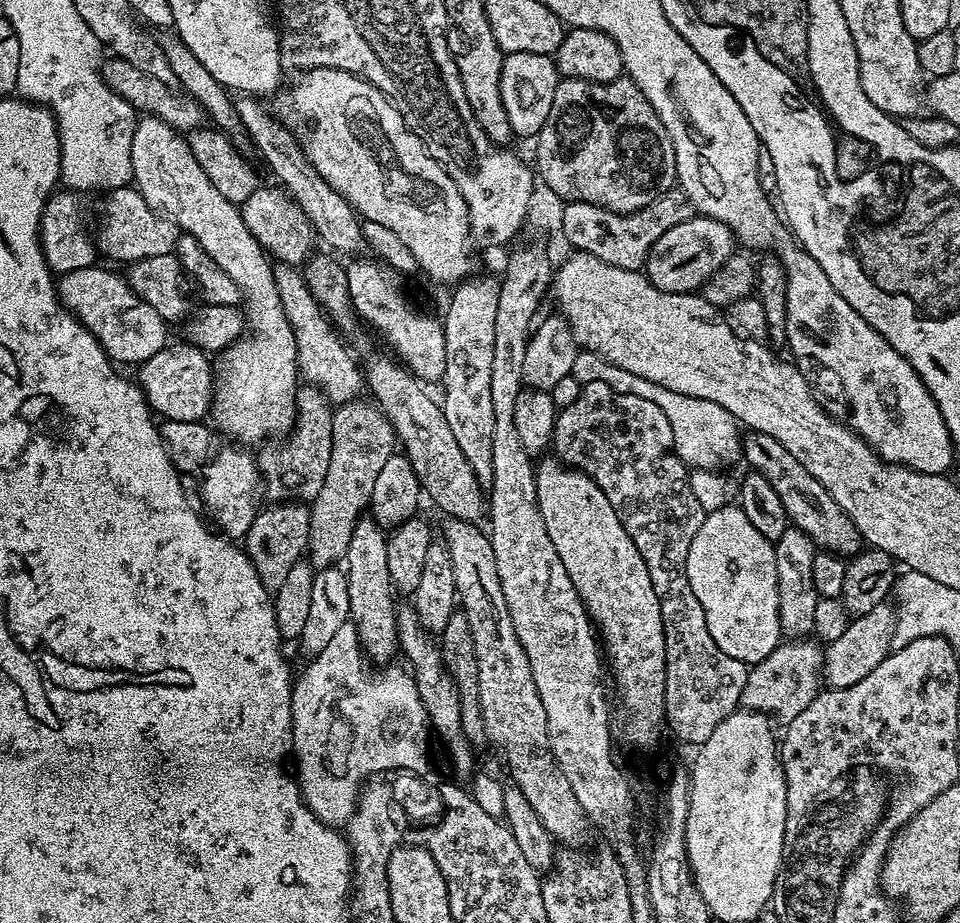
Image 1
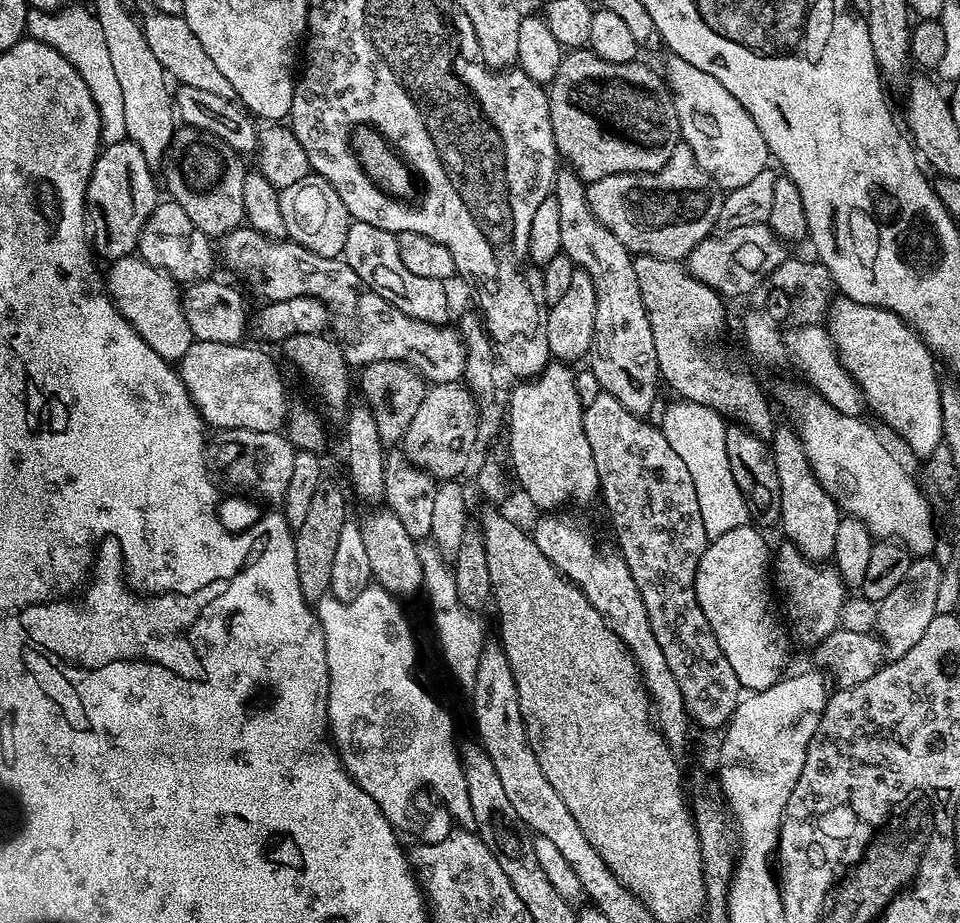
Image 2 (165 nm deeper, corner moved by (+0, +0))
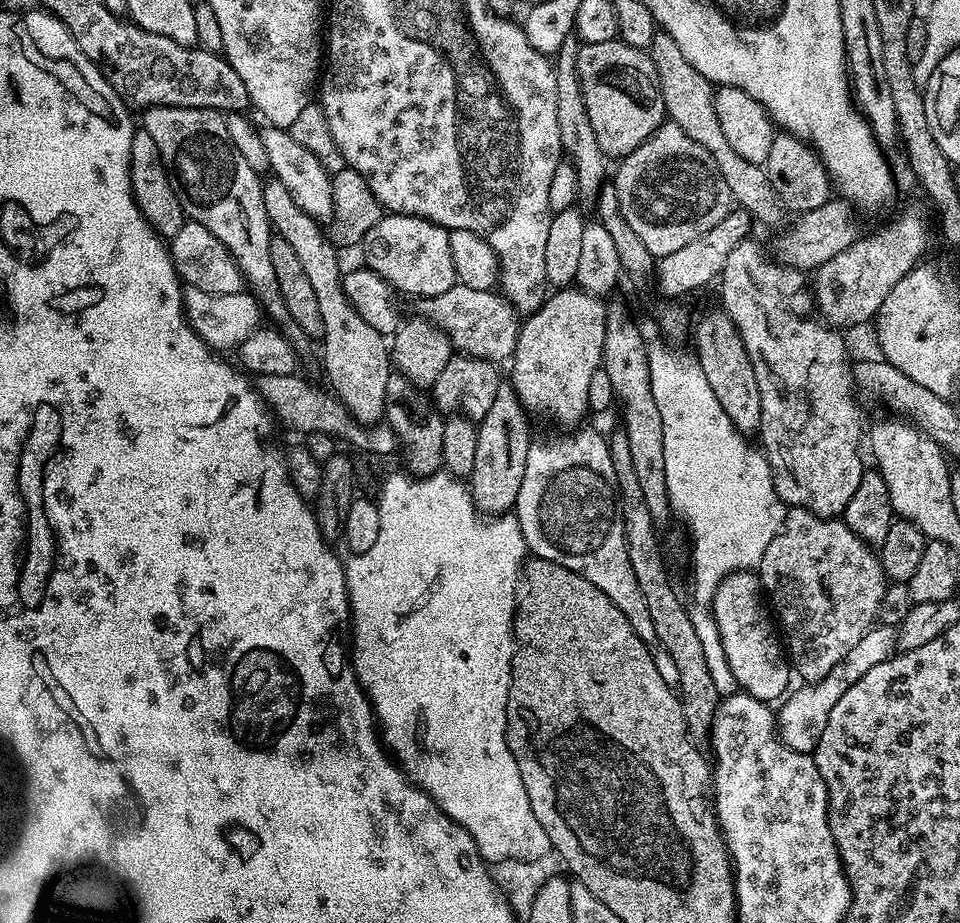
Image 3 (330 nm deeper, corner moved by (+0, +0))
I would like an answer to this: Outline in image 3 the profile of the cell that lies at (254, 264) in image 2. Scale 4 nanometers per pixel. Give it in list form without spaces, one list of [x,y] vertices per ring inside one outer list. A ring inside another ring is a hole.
[[[458,282],[446,290],[446,294],[425,296],[417,299],[415,304],[419,315],[448,335],[457,353],[493,362],[511,361],[522,320],[511,302],[499,291],[470,290],[470,286]]]

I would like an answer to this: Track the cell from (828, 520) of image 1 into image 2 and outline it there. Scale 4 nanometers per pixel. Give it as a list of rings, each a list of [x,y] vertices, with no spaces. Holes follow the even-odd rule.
[[[636,256],[634,274],[638,277],[638,290],[642,290],[642,306],[650,322],[650,334],[654,334],[654,354],[658,354],[660,378],[677,393],[679,399],[688,400],[698,406],[712,408],[719,416],[741,424],[758,438],[771,441],[778,422],[772,418],[772,404],[760,384],[740,364],[731,364],[726,353],[720,349],[720,331],[724,328],[725,297],[716,292],[706,282],[698,282],[687,267],[679,260]]]

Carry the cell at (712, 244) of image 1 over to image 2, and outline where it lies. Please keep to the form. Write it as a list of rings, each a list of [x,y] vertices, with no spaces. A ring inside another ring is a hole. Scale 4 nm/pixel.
[[[762,223],[738,226],[723,234],[708,236],[698,242],[698,246],[694,246],[692,253],[686,258],[686,267],[694,278],[698,278],[698,282],[706,282],[706,286],[710,286],[721,296],[731,298],[754,291],[772,271],[775,273],[779,270],[789,256],[784,241],[773,234],[767,223]]]

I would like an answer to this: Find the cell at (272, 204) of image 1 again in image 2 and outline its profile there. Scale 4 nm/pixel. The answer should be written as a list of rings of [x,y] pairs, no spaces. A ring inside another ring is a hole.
[[[309,174],[302,182],[279,189],[279,193],[287,239],[298,246],[306,246],[306,250],[314,250],[314,254],[322,254],[322,258],[343,257],[350,217],[342,198],[338,198],[338,190],[334,190],[326,178]]]

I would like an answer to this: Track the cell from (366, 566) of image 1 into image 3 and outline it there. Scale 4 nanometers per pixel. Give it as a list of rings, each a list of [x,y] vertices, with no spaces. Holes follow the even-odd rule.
[[[269,177],[263,185],[263,201],[268,220],[275,233],[290,242],[317,295],[324,330],[324,370],[330,384],[329,389],[343,401],[348,412],[361,424],[371,426],[379,423],[384,415],[386,385],[392,375],[391,351],[386,338],[363,321],[346,298],[337,247],[325,231],[323,234],[319,221],[297,206],[286,186],[276,177]]]

